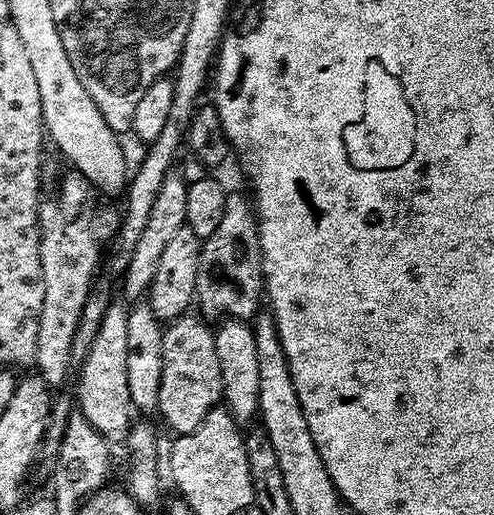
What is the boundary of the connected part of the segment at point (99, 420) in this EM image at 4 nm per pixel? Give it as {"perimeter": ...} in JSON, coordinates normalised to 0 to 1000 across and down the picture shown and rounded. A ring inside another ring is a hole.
{"perimeter":[[[227,583],[215,612],[206,612],[198,650],[190,654],[182,682],[160,711],[160,717],[164,715],[160,796],[170,804],[170,812],[223,860],[249,858],[257,850],[259,833],[271,816],[271,788],[263,775],[263,744],[255,744],[259,602],[261,594],[249,583]]]}

